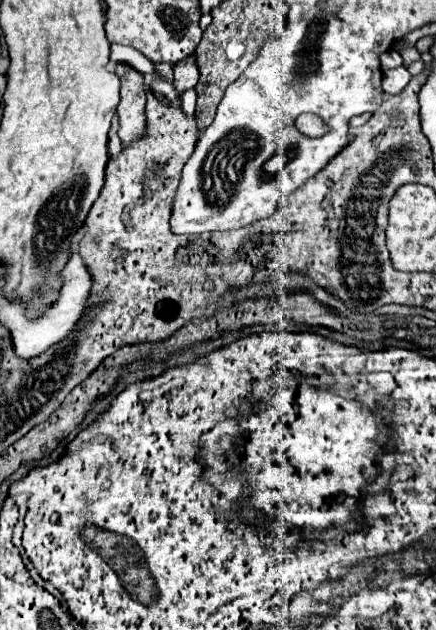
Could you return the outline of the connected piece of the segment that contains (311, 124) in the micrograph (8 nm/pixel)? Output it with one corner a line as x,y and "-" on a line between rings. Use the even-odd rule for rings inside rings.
302,113
296,119
296,129
306,137
322,137
328,133
328,127
322,123
322,119
318,115
310,115
310,113

